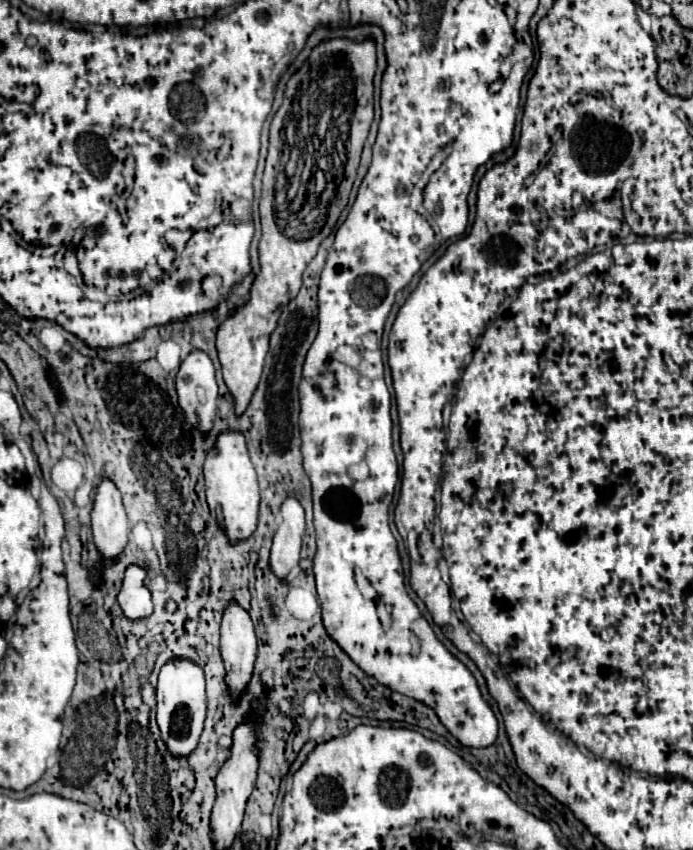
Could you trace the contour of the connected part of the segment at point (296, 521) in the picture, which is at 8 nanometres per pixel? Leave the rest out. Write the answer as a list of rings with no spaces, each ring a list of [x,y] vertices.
[[[287,496],[281,506],[281,526],[271,546],[271,568],[279,578],[287,578],[291,568],[299,564],[301,536],[305,530],[305,510],[297,496]]]

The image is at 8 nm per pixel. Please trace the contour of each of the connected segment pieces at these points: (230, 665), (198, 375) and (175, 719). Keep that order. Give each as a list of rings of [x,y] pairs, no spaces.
[[[235,600],[227,604],[221,622],[221,656],[227,670],[227,686],[231,694],[243,694],[251,680],[257,654],[257,636],[249,612]]]
[[[193,350],[181,362],[177,372],[177,394],[187,420],[195,428],[209,432],[217,410],[217,382],[215,366],[207,352]]]
[[[173,656],[167,664],[163,664],[157,682],[157,724],[161,736],[175,756],[187,756],[195,746],[203,732],[207,712],[207,688],[205,688],[205,672],[193,660],[183,656]]]

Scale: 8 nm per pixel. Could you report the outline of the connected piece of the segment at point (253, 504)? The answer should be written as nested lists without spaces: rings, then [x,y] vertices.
[[[225,430],[215,440],[215,450],[205,458],[205,490],[206,500],[211,508],[211,516],[225,528],[233,542],[245,540],[253,534],[257,524],[257,510],[259,510],[259,486],[257,474],[251,464],[247,442],[241,432]]]

